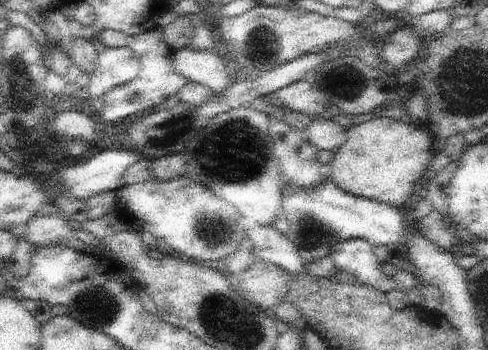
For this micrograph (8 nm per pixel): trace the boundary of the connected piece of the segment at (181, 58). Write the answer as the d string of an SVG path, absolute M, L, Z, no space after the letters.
M191 45L184 46L174 51L173 68L189 81L208 86L214 94L228 91L235 83L215 48L195 50Z

